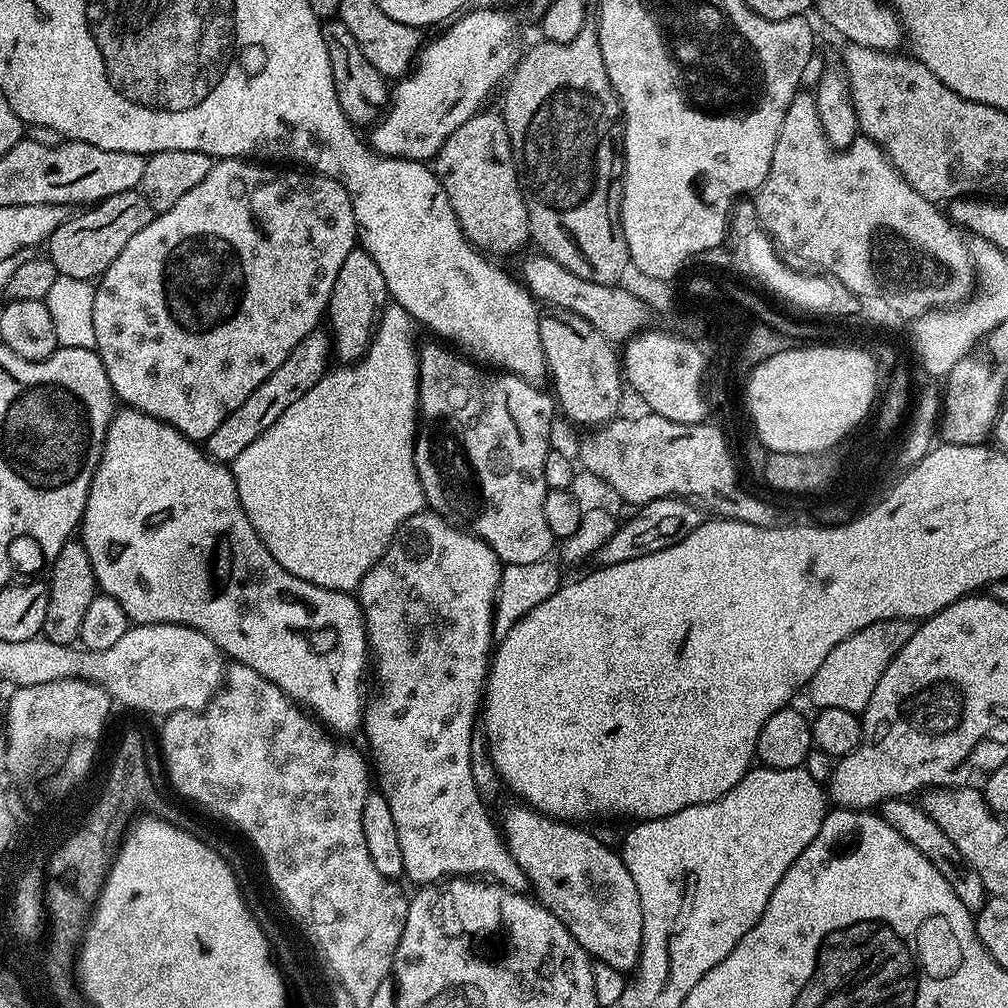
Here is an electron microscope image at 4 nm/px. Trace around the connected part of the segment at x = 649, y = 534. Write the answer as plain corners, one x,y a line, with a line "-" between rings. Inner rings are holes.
678,496
658,498
654,502
637,507
633,512
636,513
625,524
623,521
615,534
596,552
594,560
597,565
614,566
618,562
642,558
646,554
658,554
658,550
666,550
682,542
682,538
694,534
694,530
698,530
698,526
706,519
705,513
693,501

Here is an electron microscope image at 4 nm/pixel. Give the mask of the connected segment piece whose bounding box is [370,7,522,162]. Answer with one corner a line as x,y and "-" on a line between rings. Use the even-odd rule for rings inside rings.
474,8
453,19
441,36
427,41
417,52
410,74
391,85
388,106
370,128
370,147
377,156
431,161
446,138
481,111
488,95
511,76
522,55
515,18
500,8

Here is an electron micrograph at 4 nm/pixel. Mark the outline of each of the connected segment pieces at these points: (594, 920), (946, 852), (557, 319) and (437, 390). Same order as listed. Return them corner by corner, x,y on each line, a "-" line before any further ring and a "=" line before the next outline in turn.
516,802
504,812
502,835
505,846
526,874
535,899
554,914
570,930
574,942
586,950
593,961
605,964
616,971
628,974
635,969
642,950
642,902
630,870
626,870
624,857
619,851
607,848
596,836
583,832
583,827
571,826
543,816
523,803
=
908,798
888,800
879,805
878,814
886,823
894,826
894,830
898,830
898,834
902,834
902,838
906,838
906,842
910,842
910,846
914,846
922,854
926,854
926,858
934,866
934,870
938,870
942,874
942,878
946,878
946,882
950,882
954,894
958,894
958,902
962,902
962,906
966,906
966,910
970,910
973,914
979,912
989,897
988,892
984,889
982,878
978,878
978,874
969,866
966,858
962,858
962,854
958,854
958,846
954,846
954,842
950,842
950,838
946,838
946,834
942,834
938,822
934,822
934,818
930,818
930,814
926,814
919,803
912,803
916,802
=
548,310
541,315
538,334
542,334
544,362
552,380
551,391
565,418
581,424
584,430
595,430
617,419
621,415
620,403
626,393
626,381
622,375
621,357
612,341
598,334
586,318
559,310
=
440,342
432,343
436,344
428,344
425,348
423,345
418,352
420,402
418,405
414,462
416,463
418,482
422,482
425,505
431,511
439,514
442,519
455,522
459,527
477,536
482,542
486,542
490,546
490,550
494,550
494,554
498,554
501,565
529,564
530,562
549,559
550,553
548,551
554,547
554,541
550,534
550,526
546,526
546,514
542,514
542,502
546,502
546,494
550,489
546,486
546,478
542,474
542,469
546,463
546,454
550,451
548,439
552,436
553,397
547,391
544,393
543,387
531,384
530,381
523,380
521,376
514,376
511,372
503,370
485,370
471,359
465,358
459,351
453,350

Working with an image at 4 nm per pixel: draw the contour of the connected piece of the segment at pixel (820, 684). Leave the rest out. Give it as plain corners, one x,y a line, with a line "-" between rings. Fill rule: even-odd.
880,620
838,642
838,646
826,654
822,666
814,670
814,678
808,683
806,695
812,699
813,709
833,708
863,713
870,702
870,694
874,694
874,686
878,686
878,678
882,678
886,666
890,666
898,650
916,633
916,629
917,625
911,620

